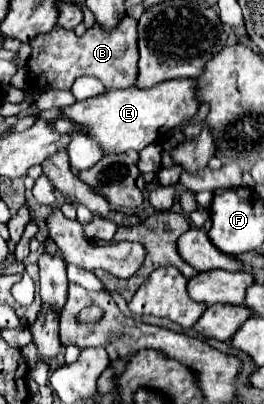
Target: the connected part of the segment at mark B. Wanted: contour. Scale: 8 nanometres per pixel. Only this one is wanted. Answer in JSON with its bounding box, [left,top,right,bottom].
[28,16,138,90]

